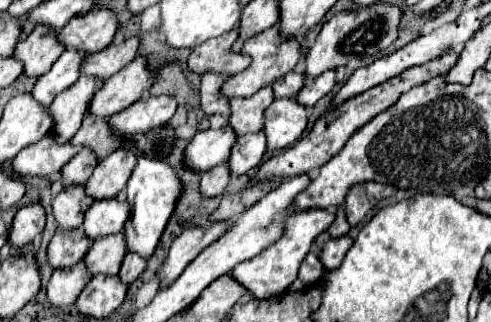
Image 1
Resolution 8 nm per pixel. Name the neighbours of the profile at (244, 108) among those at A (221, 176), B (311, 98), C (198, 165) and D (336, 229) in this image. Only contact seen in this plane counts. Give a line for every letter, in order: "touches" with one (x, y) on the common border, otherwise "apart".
A: apart
B: apart
C: touches (233, 129)
D: apart

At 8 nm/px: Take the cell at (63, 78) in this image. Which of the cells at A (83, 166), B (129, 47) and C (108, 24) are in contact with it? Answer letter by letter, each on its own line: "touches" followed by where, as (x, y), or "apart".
A: apart
B: touches (81, 64)
C: touches (76, 50)

